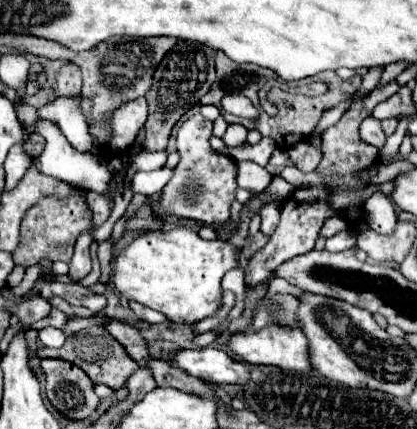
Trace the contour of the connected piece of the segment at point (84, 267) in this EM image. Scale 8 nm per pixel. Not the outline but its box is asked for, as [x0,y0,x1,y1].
[69,231,91,281]

